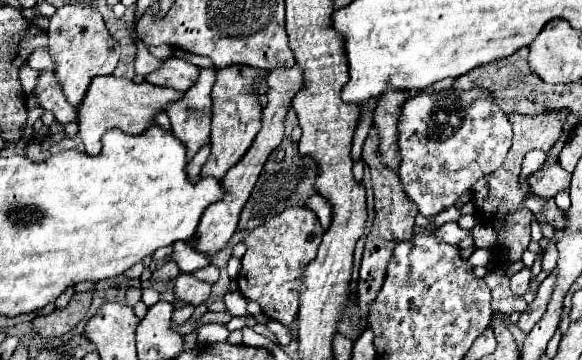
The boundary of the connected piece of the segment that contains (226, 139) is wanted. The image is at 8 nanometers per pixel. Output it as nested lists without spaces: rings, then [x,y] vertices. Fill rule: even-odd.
[[[246,65],[227,66],[218,70],[216,74],[216,84],[212,88],[212,152],[206,164],[202,166],[200,176],[214,176],[214,178],[224,178],[230,166],[234,166],[244,152],[250,148],[254,136],[260,130],[260,114],[262,106],[258,100],[256,86],[268,76],[266,70],[254,68]]]

